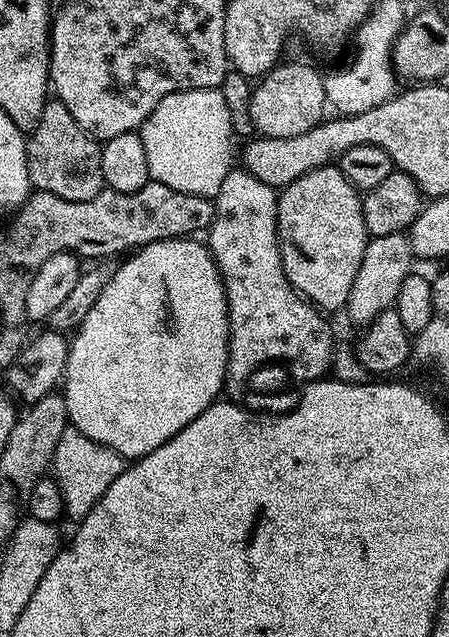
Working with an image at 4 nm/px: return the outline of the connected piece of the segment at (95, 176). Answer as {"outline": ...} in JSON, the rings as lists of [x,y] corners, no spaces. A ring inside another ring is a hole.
{"outline":[[[58,98],[48,99],[45,110],[41,110],[41,122],[26,137],[27,169],[32,189],[57,194],[73,202],[92,200],[97,193],[104,191],[101,174],[101,144],[77,126],[73,114],[65,110]]]}

